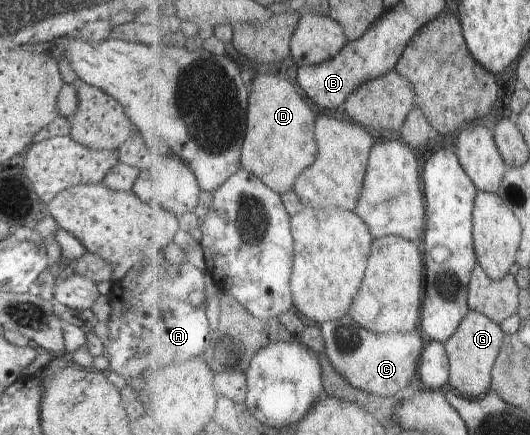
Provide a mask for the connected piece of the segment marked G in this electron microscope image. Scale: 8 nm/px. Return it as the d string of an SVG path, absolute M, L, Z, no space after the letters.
M472 310L458 333L447 341L452 363L450 386L470 398L490 394L494 387L494 370L503 351L506 336L499 322L485 313Z

